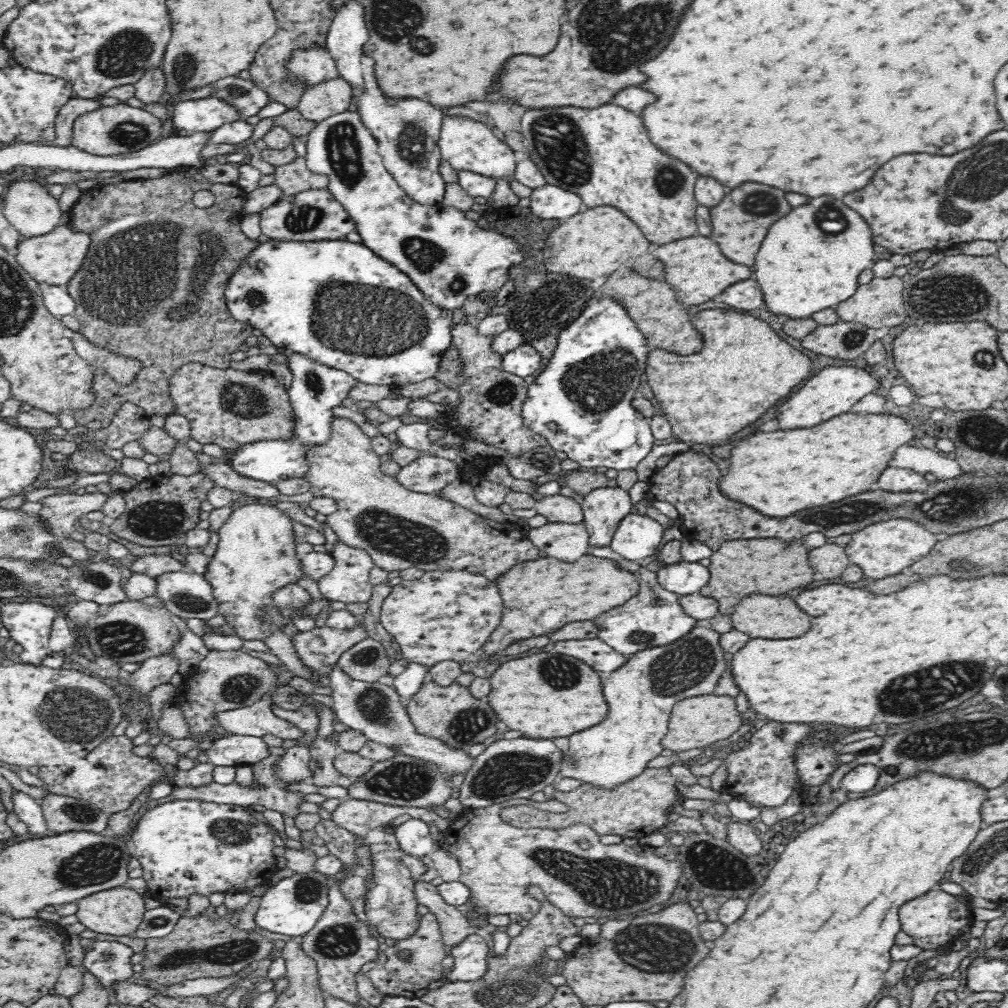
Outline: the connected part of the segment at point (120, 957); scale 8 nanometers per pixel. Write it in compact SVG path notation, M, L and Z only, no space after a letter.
M94 942L83 958L83 966L99 978L103 986L110 987L116 980L137 975L137 969L130 963L132 949L120 942Z

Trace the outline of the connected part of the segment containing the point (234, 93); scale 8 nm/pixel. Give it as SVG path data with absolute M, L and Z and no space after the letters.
M228 76L206 86L212 89L210 97L216 97L234 107L242 119L258 114L260 108L268 104L269 96L251 78Z

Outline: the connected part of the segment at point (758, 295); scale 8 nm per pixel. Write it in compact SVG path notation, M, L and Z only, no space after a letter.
M742 280L732 284L718 295L720 302L740 308L740 310L756 310L764 304L762 291L757 280Z

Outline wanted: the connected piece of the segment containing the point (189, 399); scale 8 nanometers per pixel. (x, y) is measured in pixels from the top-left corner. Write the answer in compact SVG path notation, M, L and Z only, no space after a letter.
M186 362L174 372L170 380L170 395L174 403L173 413L184 416L190 422L191 437L202 445L217 444L225 451L234 452L244 444L257 440L291 440L295 423L289 393L268 370L243 371L231 367L214 368L200 362Z

